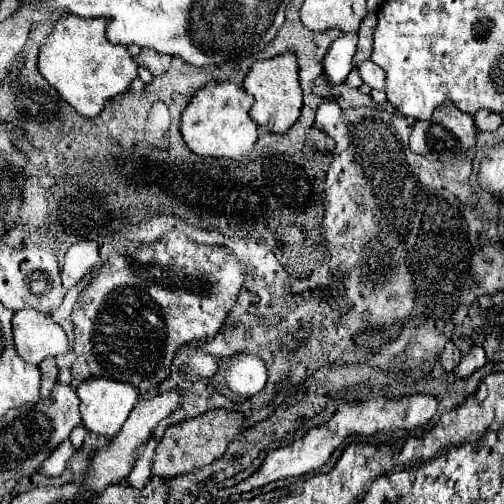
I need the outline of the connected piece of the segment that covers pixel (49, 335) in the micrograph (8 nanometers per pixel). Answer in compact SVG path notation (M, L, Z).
M21 309L13 315L13 335L19 355L31 365L39 365L45 357L69 351L63 327L49 315L33 309Z

